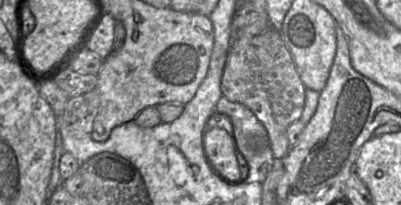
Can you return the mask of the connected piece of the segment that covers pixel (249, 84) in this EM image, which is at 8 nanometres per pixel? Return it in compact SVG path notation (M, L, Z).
M269 27L254 37L236 37L233 34L233 45L221 79L222 95L248 107L263 124L275 159L284 158L291 148L287 130L301 118L305 106L305 89L280 31Z

